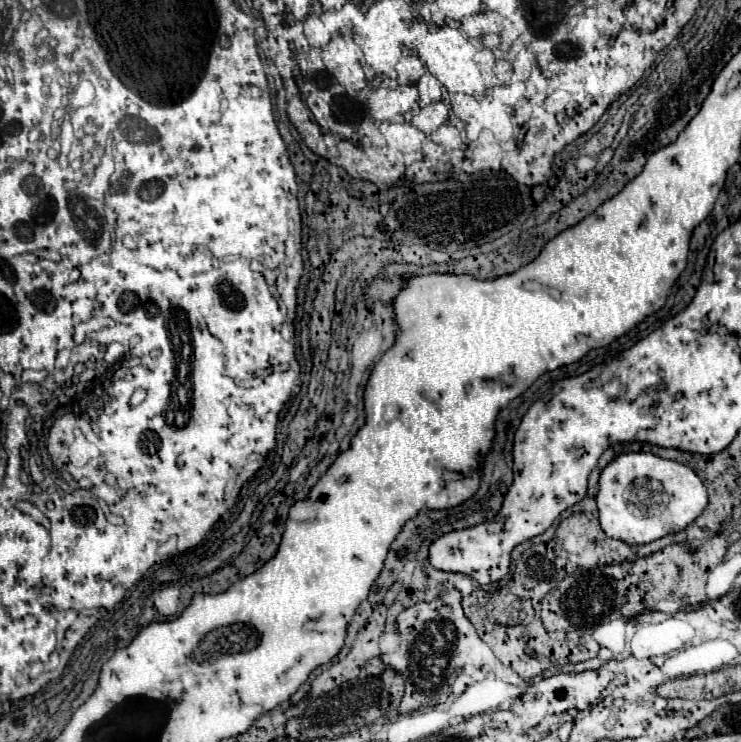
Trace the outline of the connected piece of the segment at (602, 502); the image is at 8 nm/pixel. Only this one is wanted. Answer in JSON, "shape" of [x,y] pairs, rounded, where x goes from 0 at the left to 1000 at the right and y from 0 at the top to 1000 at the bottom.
{"shape":[[[838,612],[816,628],[808,644],[806,685],[811,712],[822,725],[852,736],[876,733],[900,720],[924,714],[954,679],[954,660],[930,628],[895,620],[884,612]]]}

